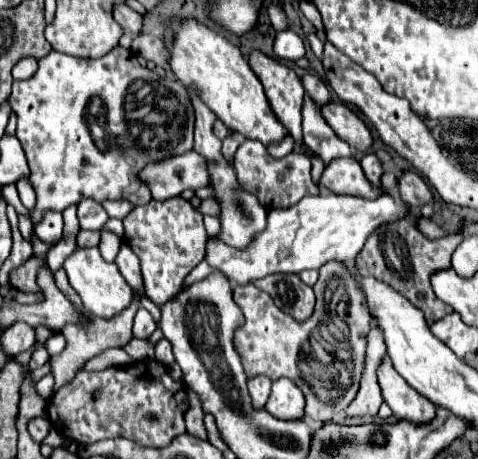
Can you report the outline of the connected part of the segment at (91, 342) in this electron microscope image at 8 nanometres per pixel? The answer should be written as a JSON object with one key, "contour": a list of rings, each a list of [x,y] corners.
{"contour":[[[136,295],[136,303],[132,303],[132,307],[124,313],[124,315],[116,315],[116,319],[112,319],[112,323],[104,323],[104,319],[96,319],[90,315],[90,323],[88,327],[84,325],[68,325],[62,329],[62,335],[66,337],[66,347],[60,355],[52,357],[52,373],[54,373],[54,391],[58,391],[60,387],[64,387],[66,383],[70,383],[74,379],[74,375],[86,365],[88,359],[100,355],[106,349],[114,349],[114,347],[124,347],[130,343],[132,339],[132,319],[136,315],[140,307],[140,297]]]}

